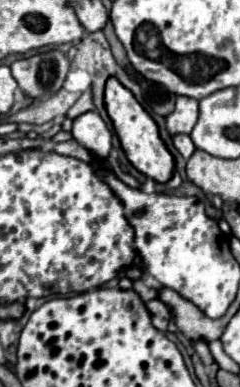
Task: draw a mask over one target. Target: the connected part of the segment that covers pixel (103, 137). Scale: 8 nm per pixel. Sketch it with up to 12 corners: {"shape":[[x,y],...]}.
{"shape":[[97,111],[73,119],[73,137],[97,161],[111,151],[111,133]]}

